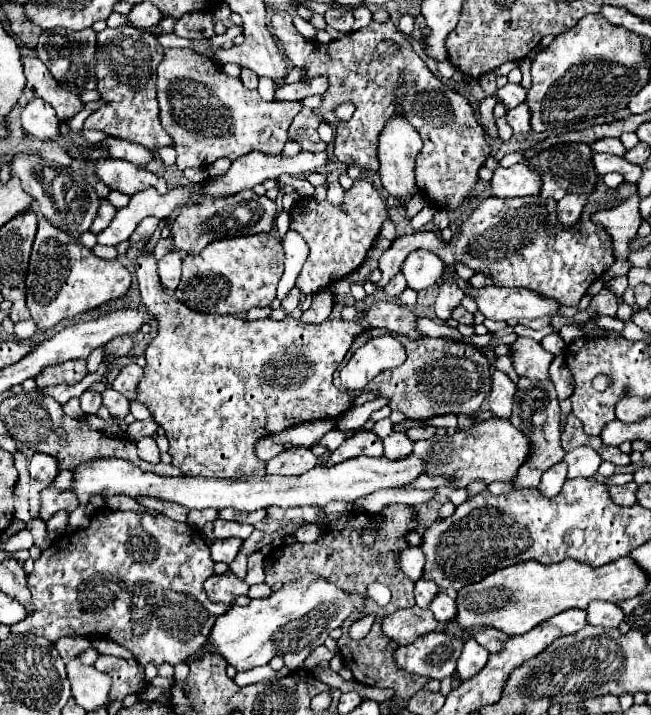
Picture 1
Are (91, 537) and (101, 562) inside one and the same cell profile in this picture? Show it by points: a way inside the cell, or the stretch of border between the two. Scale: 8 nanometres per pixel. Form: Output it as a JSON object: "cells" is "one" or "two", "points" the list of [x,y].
{"cells":"one","points":[[97,552]]}

